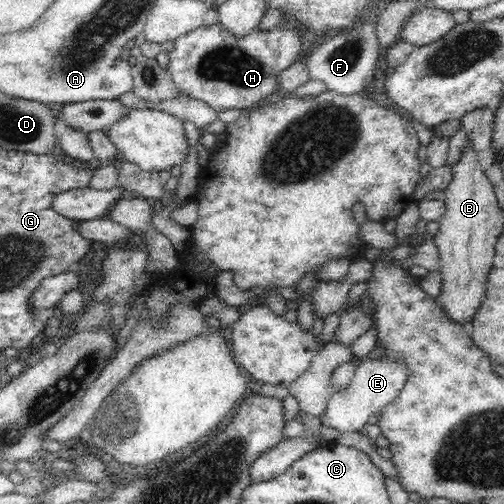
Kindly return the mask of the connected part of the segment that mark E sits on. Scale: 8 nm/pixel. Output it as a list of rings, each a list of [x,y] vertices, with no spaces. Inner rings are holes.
[[[364,358],[357,361],[357,367],[352,382],[348,388],[339,390],[330,396],[326,402],[326,410],[319,417],[321,425],[333,428],[337,432],[359,432],[372,415],[377,414],[387,404],[390,404],[408,376],[404,361],[388,361],[388,359],[369,360]]]

